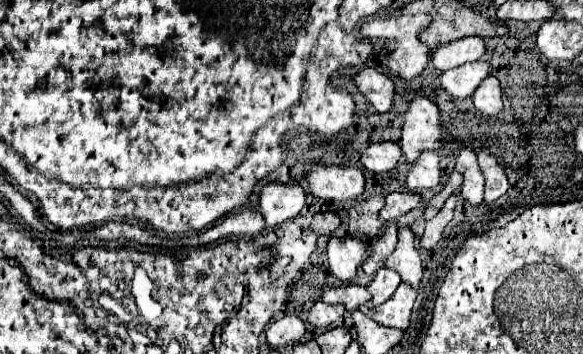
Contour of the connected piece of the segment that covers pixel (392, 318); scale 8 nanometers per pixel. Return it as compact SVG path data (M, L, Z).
M405 282L399 284L397 292L381 306L377 308L365 308L361 306L359 310L373 318L375 322L389 326L389 328L397 328L397 330L407 330L411 324L411 310L413 310L413 302L415 302L415 290L409 288Z

